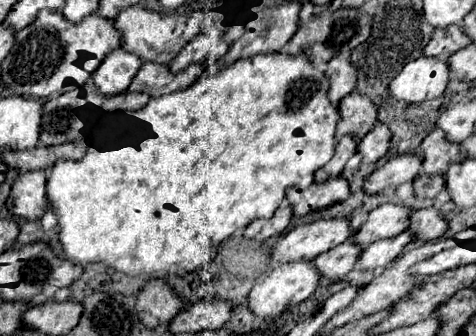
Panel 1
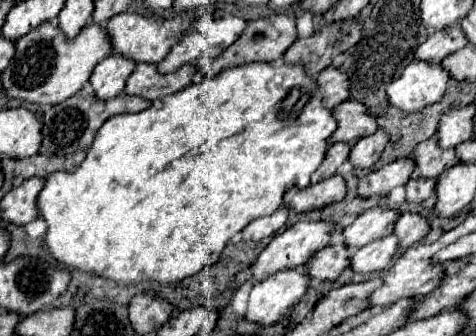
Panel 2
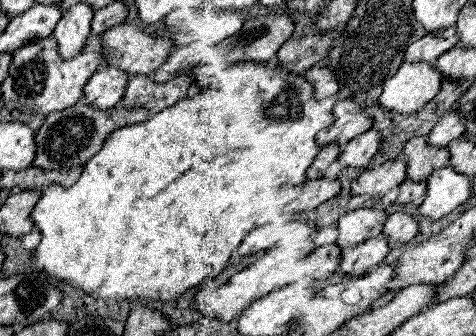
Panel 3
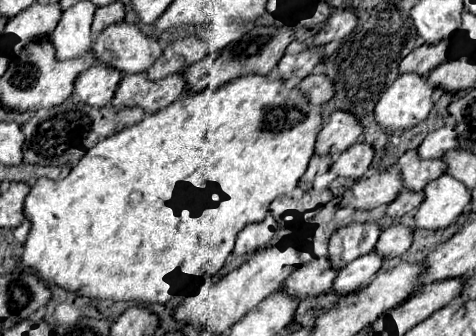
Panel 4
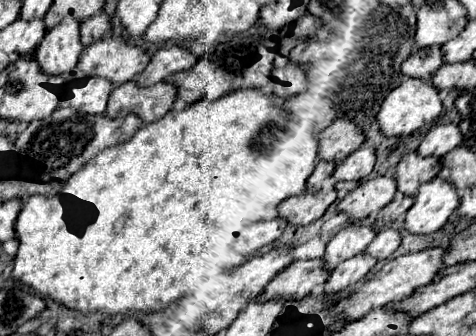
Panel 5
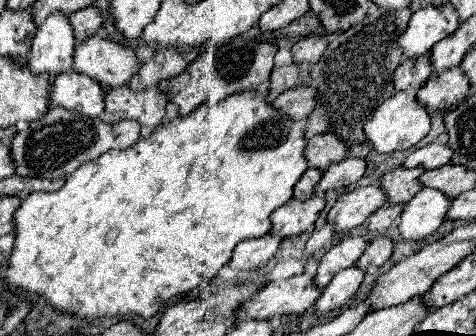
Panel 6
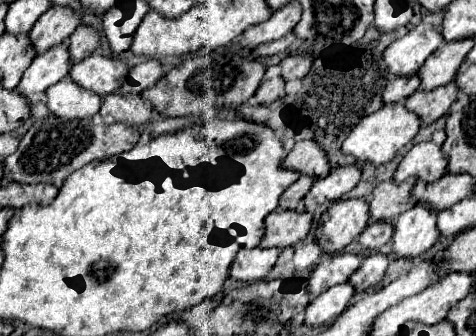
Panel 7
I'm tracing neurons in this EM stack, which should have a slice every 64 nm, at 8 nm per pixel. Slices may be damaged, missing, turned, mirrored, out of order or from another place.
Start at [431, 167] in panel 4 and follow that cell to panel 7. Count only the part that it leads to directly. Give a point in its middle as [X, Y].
[391, 199]

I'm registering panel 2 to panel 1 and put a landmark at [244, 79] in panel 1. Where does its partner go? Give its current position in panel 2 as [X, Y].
[242, 80]

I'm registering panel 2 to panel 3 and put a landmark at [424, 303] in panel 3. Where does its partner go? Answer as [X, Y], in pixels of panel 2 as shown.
[426, 310]

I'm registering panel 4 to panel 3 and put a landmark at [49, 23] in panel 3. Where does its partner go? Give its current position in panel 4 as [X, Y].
[54, 16]

